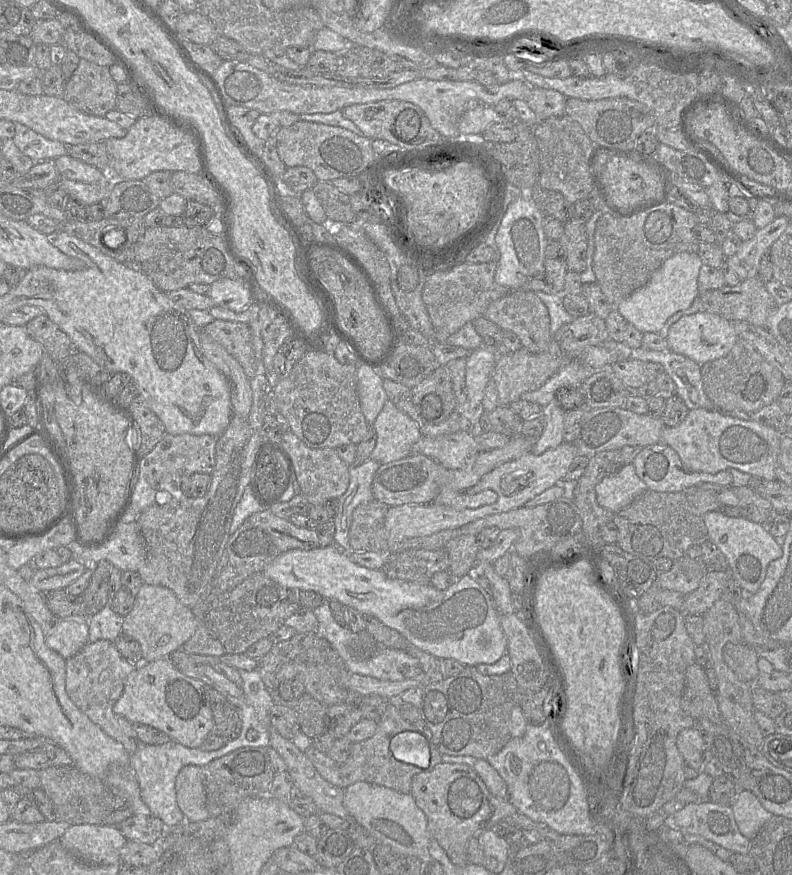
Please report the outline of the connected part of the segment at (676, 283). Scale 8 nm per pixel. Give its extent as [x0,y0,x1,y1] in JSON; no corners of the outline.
[617,252,702,333]

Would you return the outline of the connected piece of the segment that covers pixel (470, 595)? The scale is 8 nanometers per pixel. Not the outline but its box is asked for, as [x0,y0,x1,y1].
[262,545,507,666]

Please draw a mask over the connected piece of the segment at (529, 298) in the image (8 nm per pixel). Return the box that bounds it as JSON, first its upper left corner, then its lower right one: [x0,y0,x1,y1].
[484,290,552,353]

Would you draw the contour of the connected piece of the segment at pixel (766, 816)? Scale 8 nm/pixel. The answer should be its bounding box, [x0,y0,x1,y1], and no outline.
[730,789,773,840]

